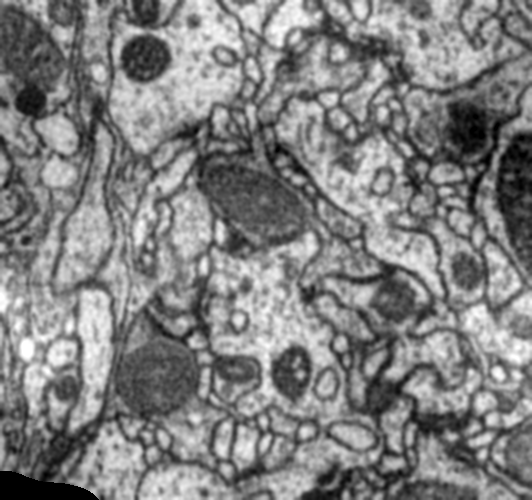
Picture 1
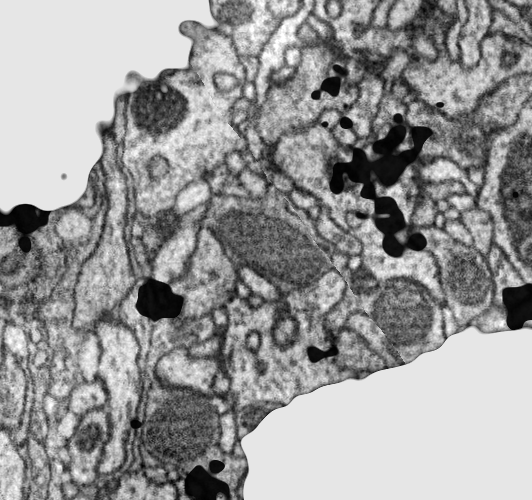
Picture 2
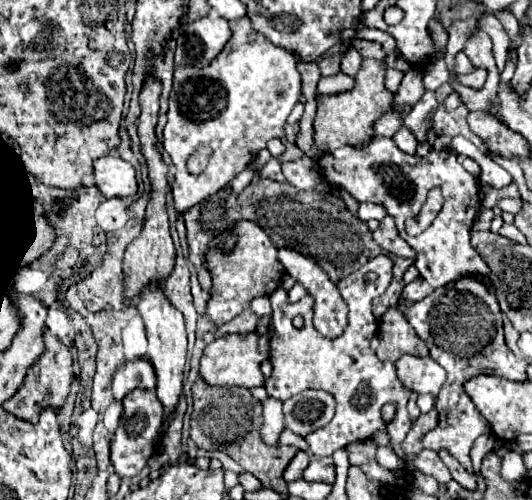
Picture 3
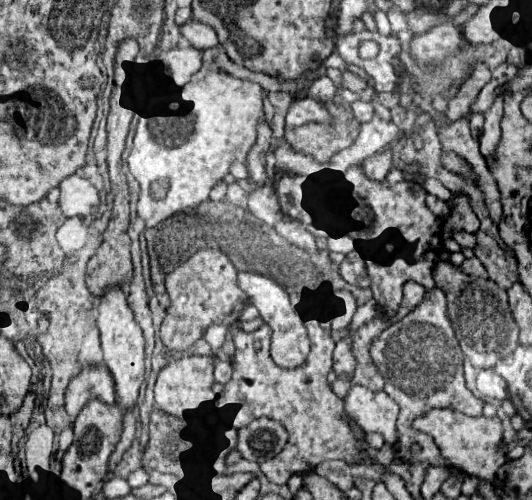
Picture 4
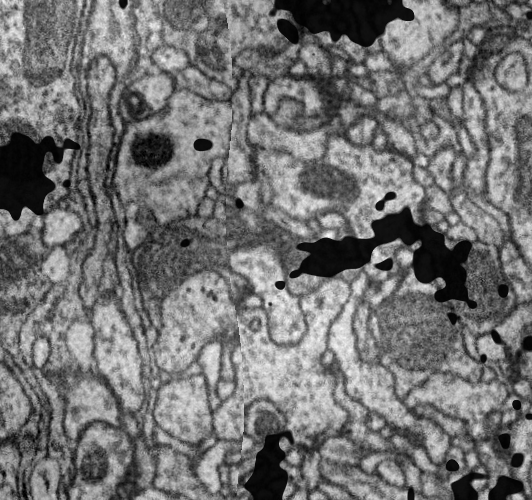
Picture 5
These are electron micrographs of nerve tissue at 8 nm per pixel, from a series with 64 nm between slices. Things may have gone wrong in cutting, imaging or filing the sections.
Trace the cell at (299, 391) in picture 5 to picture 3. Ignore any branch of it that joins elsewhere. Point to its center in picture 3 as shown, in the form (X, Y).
(346, 367)

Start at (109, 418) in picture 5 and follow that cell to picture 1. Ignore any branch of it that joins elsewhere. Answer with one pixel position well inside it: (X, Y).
(65, 351)

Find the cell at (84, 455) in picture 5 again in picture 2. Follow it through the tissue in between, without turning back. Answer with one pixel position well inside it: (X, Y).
(86, 445)

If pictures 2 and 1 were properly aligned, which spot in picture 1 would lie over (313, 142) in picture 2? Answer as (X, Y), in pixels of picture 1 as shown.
(312, 121)

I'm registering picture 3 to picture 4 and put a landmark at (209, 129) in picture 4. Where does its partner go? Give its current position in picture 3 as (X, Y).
(240, 102)

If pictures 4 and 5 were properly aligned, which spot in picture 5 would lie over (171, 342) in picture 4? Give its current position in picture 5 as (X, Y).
(169, 365)

